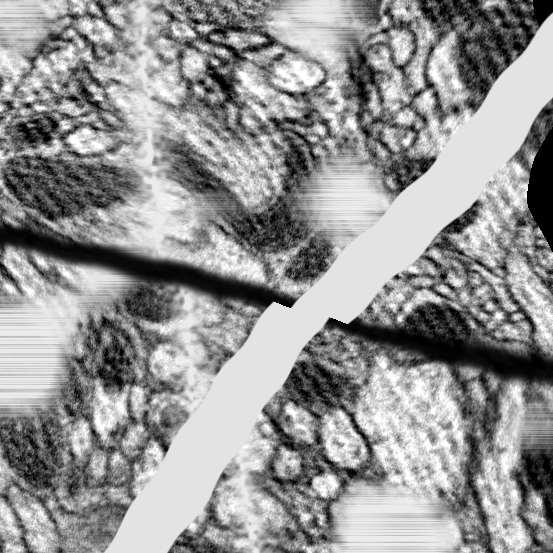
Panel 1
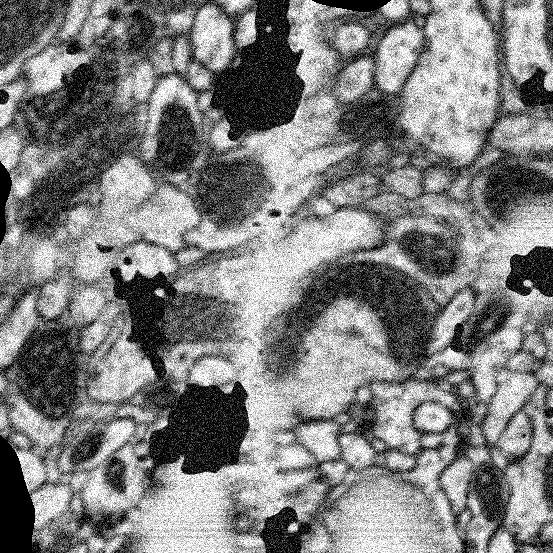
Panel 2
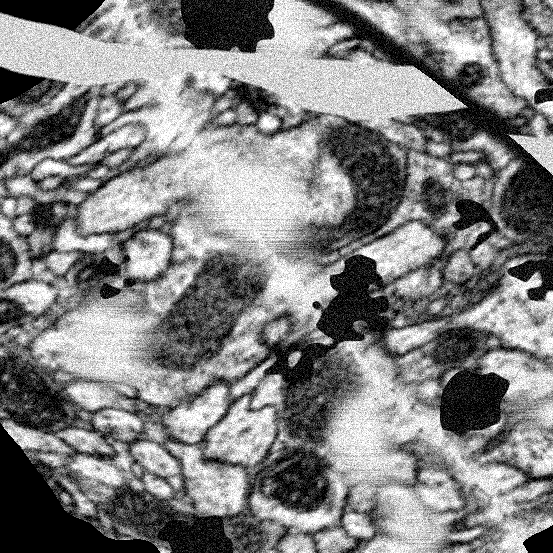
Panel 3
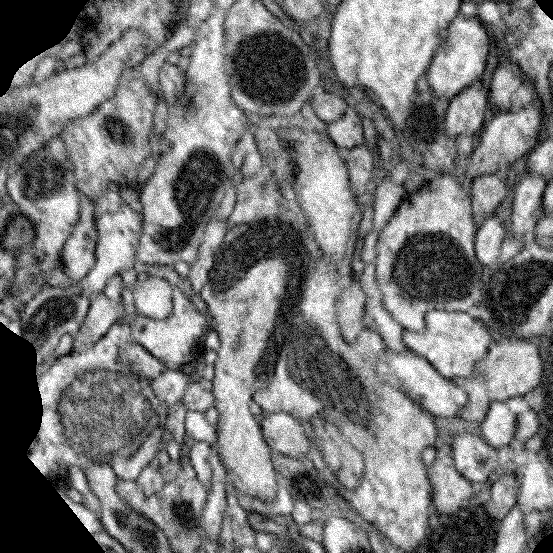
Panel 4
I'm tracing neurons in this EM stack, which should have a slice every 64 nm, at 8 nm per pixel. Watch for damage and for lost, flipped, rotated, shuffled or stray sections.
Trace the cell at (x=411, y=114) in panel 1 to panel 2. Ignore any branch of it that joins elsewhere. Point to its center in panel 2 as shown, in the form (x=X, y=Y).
(x=523, y=361)

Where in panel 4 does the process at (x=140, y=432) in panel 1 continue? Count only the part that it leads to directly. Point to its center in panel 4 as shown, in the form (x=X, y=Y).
(x=548, y=232)

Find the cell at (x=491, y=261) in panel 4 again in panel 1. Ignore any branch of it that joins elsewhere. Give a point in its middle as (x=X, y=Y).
(x=164, y=360)

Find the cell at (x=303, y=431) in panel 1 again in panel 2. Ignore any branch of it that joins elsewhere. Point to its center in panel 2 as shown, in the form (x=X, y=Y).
(x=355, y=81)

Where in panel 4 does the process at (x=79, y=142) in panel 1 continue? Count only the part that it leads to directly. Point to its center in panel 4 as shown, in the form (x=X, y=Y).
(x=281, y=433)

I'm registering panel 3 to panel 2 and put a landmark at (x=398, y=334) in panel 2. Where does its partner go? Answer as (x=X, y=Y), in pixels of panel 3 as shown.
(x=356, y=158)

